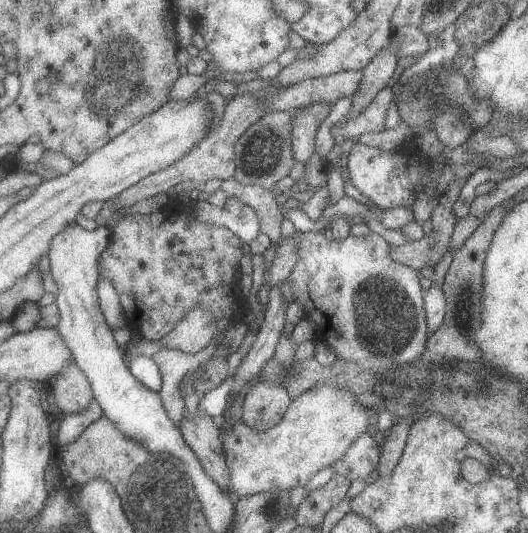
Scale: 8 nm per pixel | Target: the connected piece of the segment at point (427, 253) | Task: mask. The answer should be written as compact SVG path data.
M453 181L445 187L440 203L435 205L430 215L432 229L419 240L407 240L404 245L388 246L391 259L403 263L413 270L420 271L428 266L433 269L449 247L449 239L456 218L450 208L459 196L463 181Z

